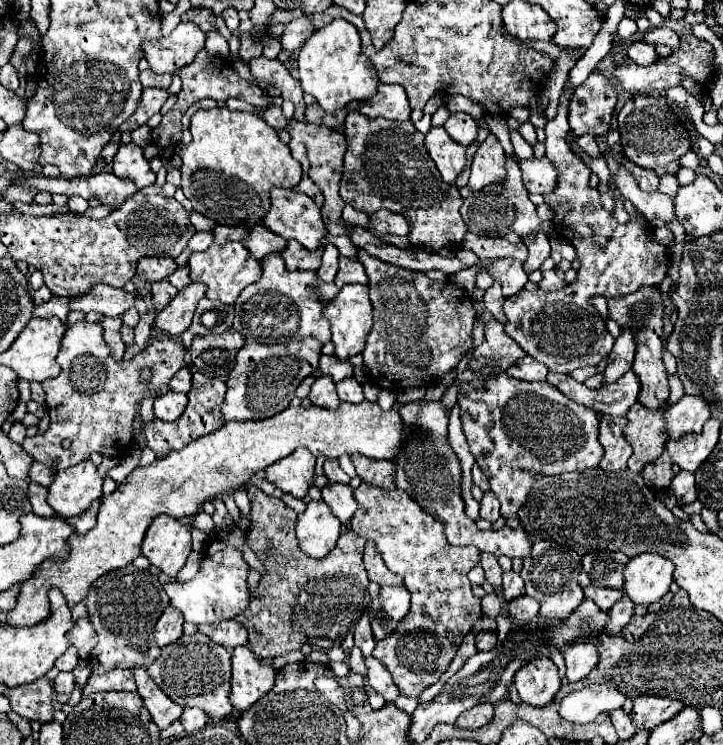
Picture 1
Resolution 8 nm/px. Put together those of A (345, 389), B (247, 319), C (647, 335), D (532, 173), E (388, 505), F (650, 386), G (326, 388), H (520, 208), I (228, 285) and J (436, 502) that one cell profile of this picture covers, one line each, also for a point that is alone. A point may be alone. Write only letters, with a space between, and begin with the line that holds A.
A
B
C F
D
E
G
H
I
J

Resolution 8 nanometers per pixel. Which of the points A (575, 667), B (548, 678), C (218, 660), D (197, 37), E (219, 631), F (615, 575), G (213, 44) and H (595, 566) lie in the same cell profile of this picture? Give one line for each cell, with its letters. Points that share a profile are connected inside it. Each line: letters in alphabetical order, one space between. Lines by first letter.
A
B
C
D
E
F H
G

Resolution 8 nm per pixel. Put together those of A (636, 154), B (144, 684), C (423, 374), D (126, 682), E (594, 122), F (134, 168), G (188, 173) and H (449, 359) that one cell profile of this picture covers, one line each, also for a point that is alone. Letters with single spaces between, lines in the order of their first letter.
A
B
C H
D
E
F
G

